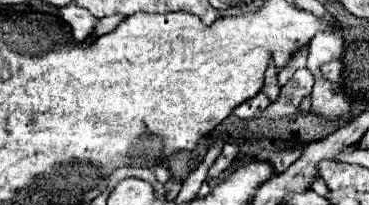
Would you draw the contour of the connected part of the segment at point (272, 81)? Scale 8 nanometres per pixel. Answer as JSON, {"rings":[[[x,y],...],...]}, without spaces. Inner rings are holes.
{"rings":[[[270,62],[268,64],[270,68],[266,70],[266,78],[264,78],[264,88],[262,88],[262,92],[266,92],[268,94],[268,98],[270,98],[270,102],[274,102],[276,98],[278,98],[278,92],[280,92],[280,84],[278,84],[278,68],[276,68],[276,64],[274,62]]]}

